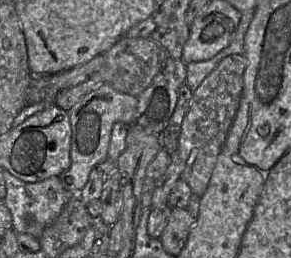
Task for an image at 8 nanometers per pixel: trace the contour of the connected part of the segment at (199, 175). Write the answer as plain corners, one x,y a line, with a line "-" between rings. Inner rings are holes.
233,54
221,60
193,92
190,108
182,122
178,150
183,161
181,179
201,197
209,184
217,158
236,116
243,91
247,58

